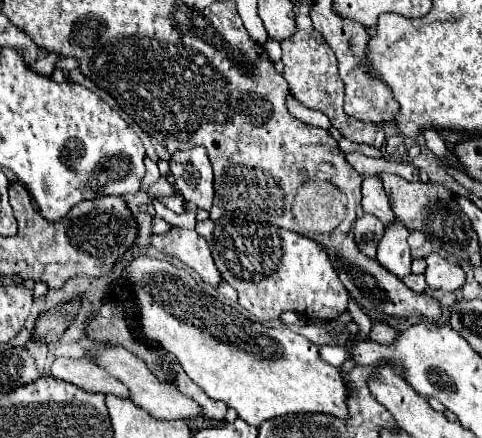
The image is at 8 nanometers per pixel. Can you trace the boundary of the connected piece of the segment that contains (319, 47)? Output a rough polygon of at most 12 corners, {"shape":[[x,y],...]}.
{"shape":[[308,14],[282,44],[282,76],[344,138],[380,148],[382,126],[344,112],[336,56]]}

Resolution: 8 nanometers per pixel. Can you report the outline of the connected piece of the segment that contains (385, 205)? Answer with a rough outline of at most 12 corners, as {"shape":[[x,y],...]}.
{"shape":[[378,176],[362,180],[362,210],[384,224],[396,218]]}

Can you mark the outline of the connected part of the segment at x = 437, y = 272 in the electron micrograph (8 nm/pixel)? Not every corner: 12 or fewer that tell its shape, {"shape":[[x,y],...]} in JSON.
{"shape":[[438,254],[426,258],[428,288],[454,292],[464,270]]}

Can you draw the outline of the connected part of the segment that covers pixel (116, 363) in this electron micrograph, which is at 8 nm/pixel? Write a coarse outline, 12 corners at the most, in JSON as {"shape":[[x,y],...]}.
{"shape":[[106,344],[94,356],[128,386],[132,402],[160,420],[202,416],[142,358]]}

